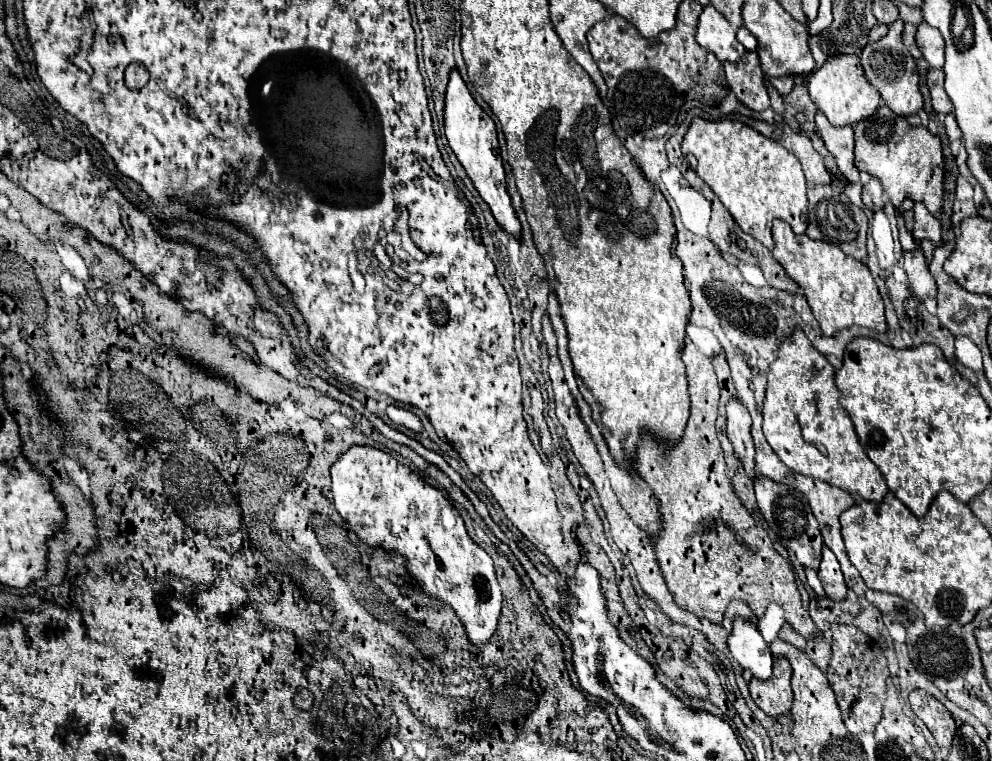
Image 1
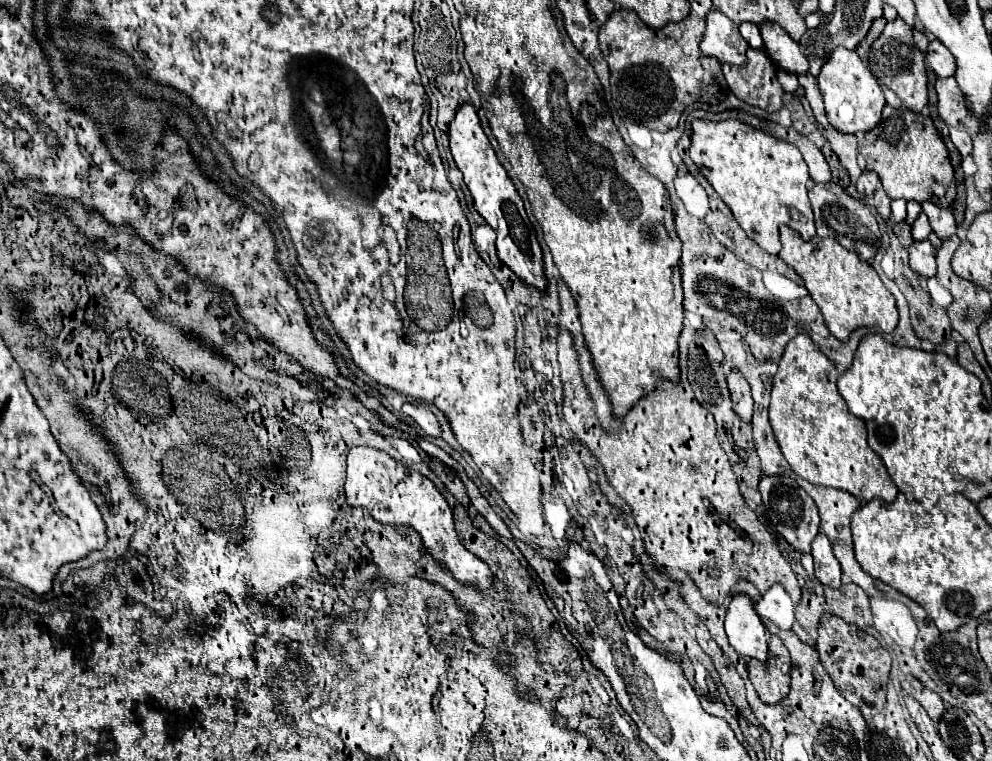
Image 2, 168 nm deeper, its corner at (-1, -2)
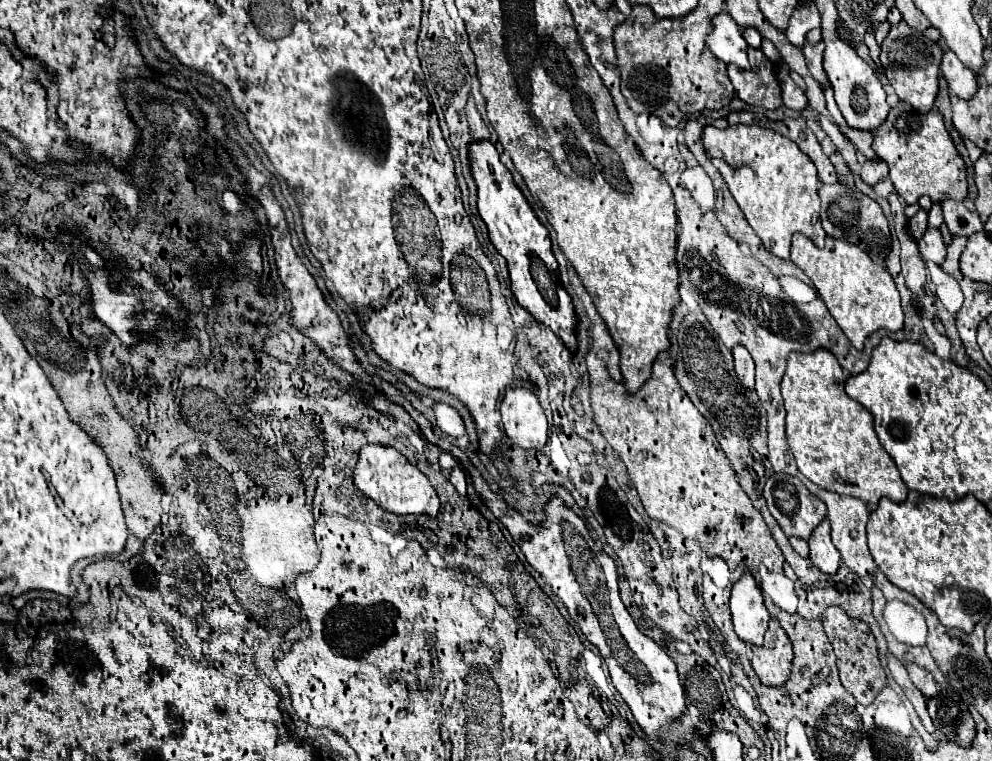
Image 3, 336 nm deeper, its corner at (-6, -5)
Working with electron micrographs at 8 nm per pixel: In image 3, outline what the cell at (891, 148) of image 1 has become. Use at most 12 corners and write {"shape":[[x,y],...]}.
{"shape":[[892,107],[872,149],[908,203],[966,199],[938,111]]}

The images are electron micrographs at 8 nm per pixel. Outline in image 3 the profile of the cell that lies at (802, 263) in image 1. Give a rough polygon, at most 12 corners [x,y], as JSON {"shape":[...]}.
{"shape":[[794,235],[790,261],[858,351],[904,315],[892,275],[856,245]]}

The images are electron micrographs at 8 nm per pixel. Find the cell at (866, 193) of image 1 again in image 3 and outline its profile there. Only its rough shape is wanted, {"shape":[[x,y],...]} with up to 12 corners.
{"shape":[[866,161],[862,181],[870,187],[888,177],[888,165]]}

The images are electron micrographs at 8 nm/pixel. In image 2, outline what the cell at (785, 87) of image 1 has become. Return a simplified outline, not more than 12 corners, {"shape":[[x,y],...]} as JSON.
{"shape":[[777,72],[777,78],[785,92],[795,92],[799,88],[797,74]]}

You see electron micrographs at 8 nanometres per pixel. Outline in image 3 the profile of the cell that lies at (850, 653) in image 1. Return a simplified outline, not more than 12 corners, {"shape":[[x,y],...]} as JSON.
{"shape":[[828,607],[822,625],[842,685],[864,699],[884,689],[878,645],[864,621]]}

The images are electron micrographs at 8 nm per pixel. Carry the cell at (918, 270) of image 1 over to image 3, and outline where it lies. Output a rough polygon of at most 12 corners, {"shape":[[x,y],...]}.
{"shape":[[928,229],[918,241],[920,257],[942,265],[946,257],[938,229]]}

